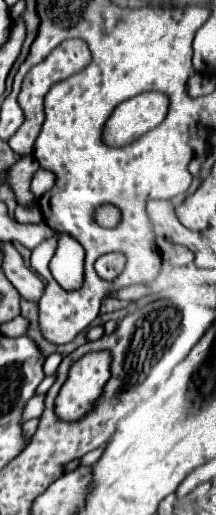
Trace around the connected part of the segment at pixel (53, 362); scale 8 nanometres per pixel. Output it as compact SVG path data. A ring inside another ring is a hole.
M53 353L50 356L48 356L45 359L45 363L43 366L43 370L45 373L45 376L50 376L54 374L61 363L61 360L63 359L63 356L59 353Z

